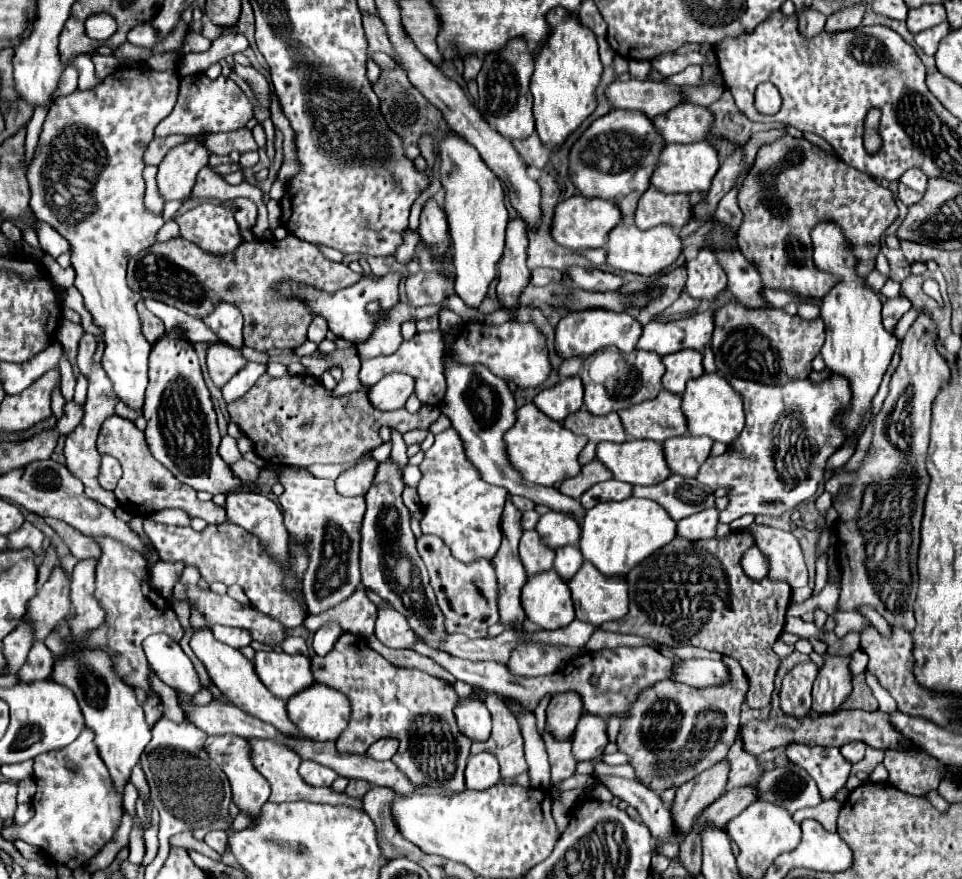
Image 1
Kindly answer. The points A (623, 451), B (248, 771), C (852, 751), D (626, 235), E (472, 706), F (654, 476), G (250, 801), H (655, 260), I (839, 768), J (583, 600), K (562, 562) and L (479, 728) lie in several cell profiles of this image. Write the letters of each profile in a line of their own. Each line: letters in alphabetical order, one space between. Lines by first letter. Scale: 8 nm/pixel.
A F
B G
C
D H
E L
I
J
K

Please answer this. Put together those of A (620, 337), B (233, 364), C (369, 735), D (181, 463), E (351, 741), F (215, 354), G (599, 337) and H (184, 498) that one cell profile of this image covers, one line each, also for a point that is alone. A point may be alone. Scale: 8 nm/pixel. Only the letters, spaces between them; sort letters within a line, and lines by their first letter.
A G
B F
C E
D
H

